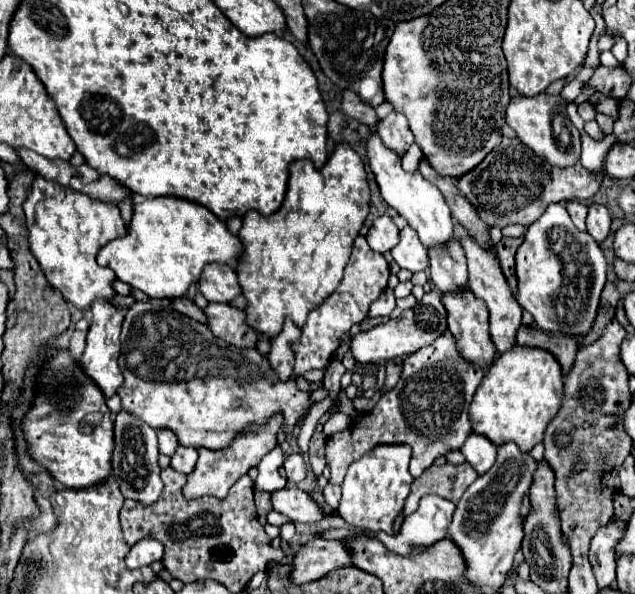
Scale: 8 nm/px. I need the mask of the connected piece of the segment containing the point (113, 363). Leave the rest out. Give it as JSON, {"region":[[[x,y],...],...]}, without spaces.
{"region":[[[95,301],[91,305],[91,313],[93,313],[93,321],[87,333],[87,347],[85,353],[81,357],[81,369],[83,373],[101,389],[101,393],[109,399],[117,393],[117,389],[123,385],[123,375],[119,371],[117,359],[119,359],[119,335],[121,335],[121,323],[123,323],[123,313],[105,301]]]}

